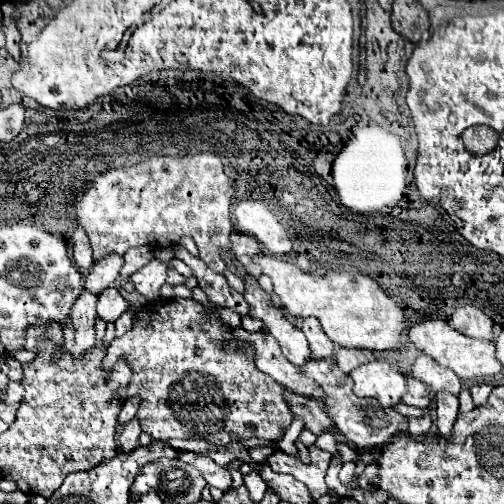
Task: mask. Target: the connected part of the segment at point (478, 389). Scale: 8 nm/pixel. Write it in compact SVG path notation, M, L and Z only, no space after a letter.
M476 384L476 386L470 388L470 392L472 392L472 398L474 398L474 404L482 406L486 402L488 394L492 392L492 386L490 384Z

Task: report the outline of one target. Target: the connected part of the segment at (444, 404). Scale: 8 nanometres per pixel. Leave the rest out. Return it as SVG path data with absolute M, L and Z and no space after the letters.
M442 392L438 398L436 398L436 426L438 426L438 434L444 438L444 440L450 440L452 436L452 428L454 428L454 422L458 418L458 398L448 394L448 392Z

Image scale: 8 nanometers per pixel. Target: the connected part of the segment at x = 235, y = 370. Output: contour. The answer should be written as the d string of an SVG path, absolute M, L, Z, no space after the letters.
M160 298L148 302L134 312L134 326L120 338L114 338L102 360L102 370L110 370L110 362L124 358L132 370L130 384L116 392L118 402L126 402L138 396L138 414L142 432L154 440L168 438L198 438L216 446L228 446L242 438L258 436L268 442L280 442L286 428L294 420L290 402L284 396L284 388L276 384L268 374L260 372L254 363L250 347L245 352L224 352L224 344L232 339L231 327L220 320L220 316L208 314L206 308L196 300L184 298Z

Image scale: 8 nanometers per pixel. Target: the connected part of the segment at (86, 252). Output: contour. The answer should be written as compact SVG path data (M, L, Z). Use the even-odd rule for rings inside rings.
M79 226L71 236L70 241L72 242L75 264L80 268L84 268L84 270L88 270L92 266L92 248L90 248L86 231Z

